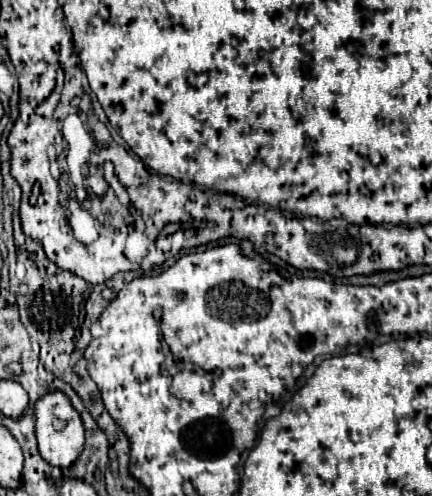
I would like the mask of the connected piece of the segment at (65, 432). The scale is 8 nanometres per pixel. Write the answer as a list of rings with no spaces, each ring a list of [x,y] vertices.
[[[60,391],[46,393],[36,403],[36,415],[38,415],[36,437],[38,437],[38,449],[42,459],[54,467],[68,469],[84,449],[84,427],[82,427],[80,415],[76,413],[76,409],[72,409],[68,397]]]

